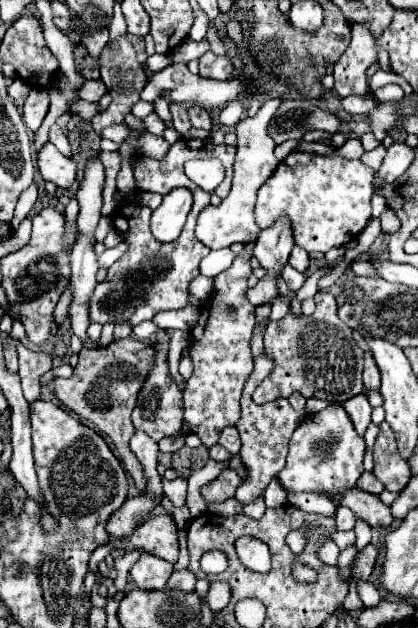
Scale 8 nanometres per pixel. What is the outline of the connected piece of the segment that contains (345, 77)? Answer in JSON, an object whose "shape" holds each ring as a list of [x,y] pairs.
{"shape":[[[364,23],[352,25],[352,43],[350,51],[344,53],[334,63],[334,91],[340,97],[348,95],[366,95],[368,77],[366,69],[376,61],[374,35]]]}

